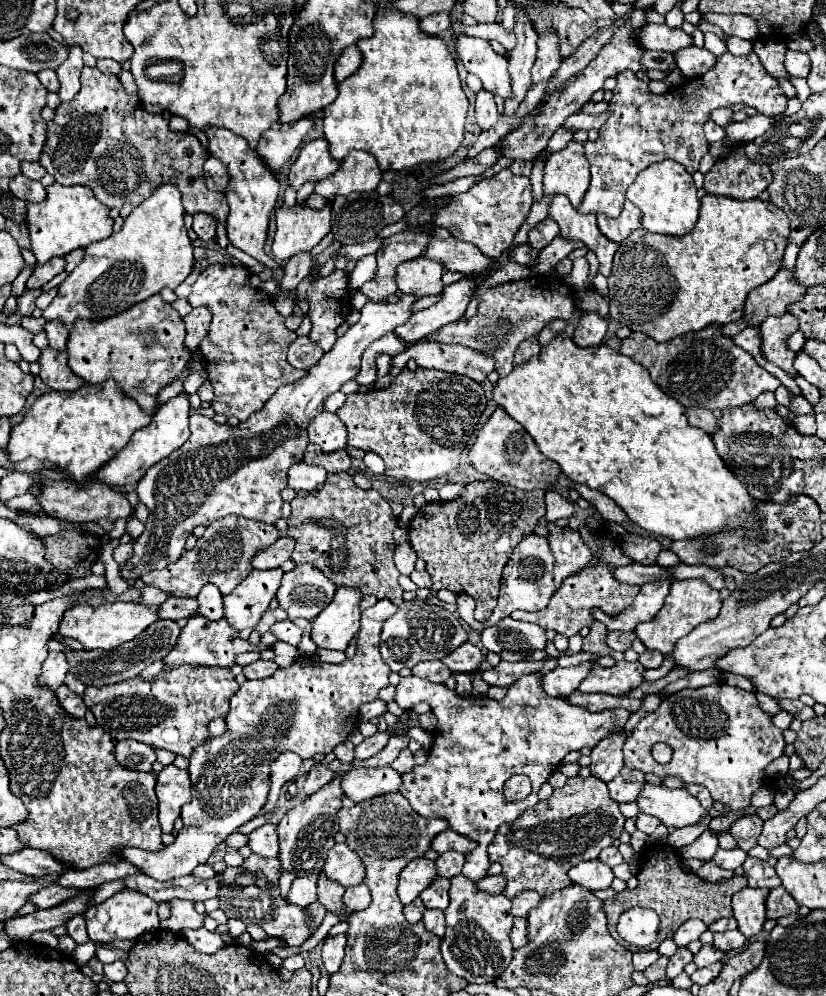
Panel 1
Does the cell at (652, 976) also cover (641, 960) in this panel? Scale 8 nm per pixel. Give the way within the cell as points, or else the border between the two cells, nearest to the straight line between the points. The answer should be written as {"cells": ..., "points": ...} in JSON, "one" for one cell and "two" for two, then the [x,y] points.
{"cells":"two","points":[[644,973],[644,971],[649,966],[651,966],[651,964],[657,962],[657,960],[659,960],[659,958],[661,958],[662,955]]}

